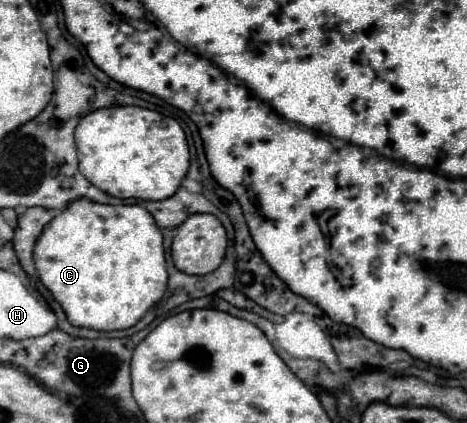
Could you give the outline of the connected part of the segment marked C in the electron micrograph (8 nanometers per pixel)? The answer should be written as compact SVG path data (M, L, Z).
M90 199L72 201L44 227L34 247L34 265L40 281L66 311L68 321L96 331L118 331L136 325L164 295L168 281L162 233L152 215L140 205L102 205Z

